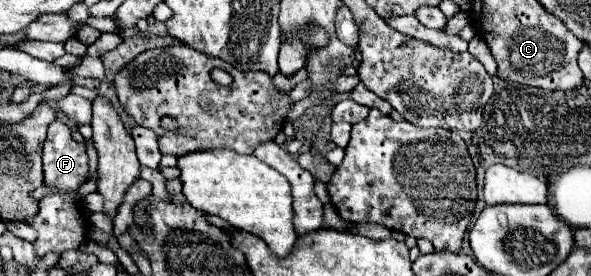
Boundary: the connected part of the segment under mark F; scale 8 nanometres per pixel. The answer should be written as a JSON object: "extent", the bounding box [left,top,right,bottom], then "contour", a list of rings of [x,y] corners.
{"extent":[42,121,88,192],"contour":[[[59,121],[48,126],[42,158],[46,186],[58,186],[64,192],[76,192],[78,186],[88,180],[86,146],[74,142],[72,130]]]}

